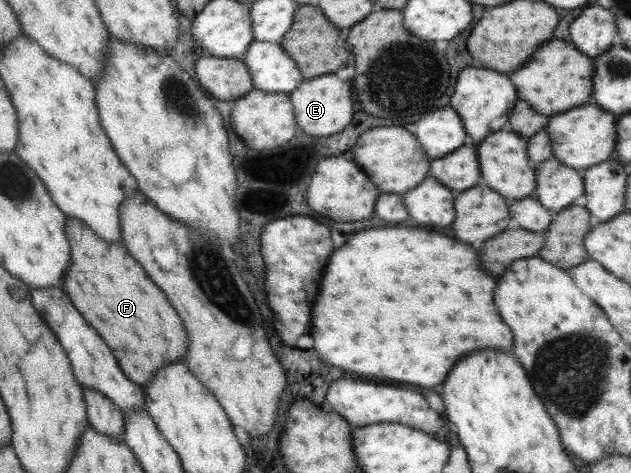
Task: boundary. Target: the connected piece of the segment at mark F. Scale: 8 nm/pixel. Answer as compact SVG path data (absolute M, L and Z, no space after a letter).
M74 218L65 220L63 232L71 248L68 254L69 268L65 270L65 278L63 278L63 290L67 292L77 312L97 330L99 338L109 346L109 350L119 362L121 372L131 382L143 388L145 384L149 384L151 372L155 372L155 368L161 368L163 364L169 364L171 360L179 360L183 356L185 346L187 346L187 336L183 332L179 316L167 304L161 290L153 282L147 280L141 266L131 256L127 256L123 246L99 240L99 236L95 236L84 222L79 222Z

